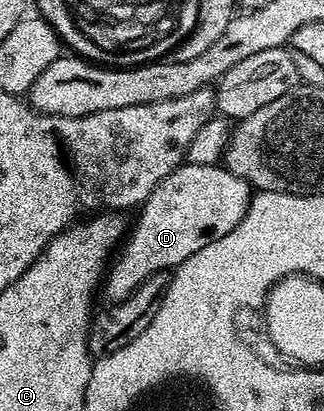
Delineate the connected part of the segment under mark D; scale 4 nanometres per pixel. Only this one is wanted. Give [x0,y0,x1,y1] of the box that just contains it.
[100,162,251,305]

